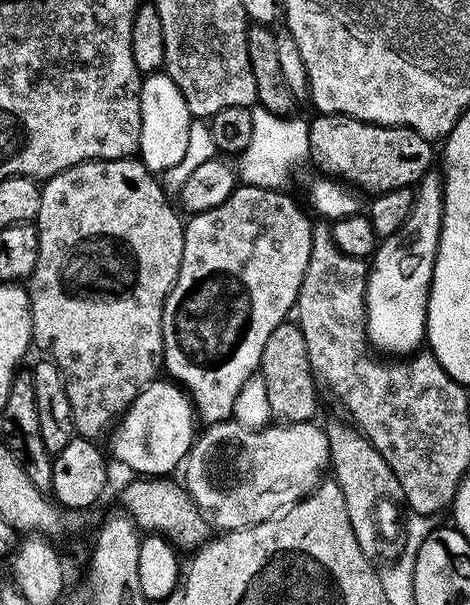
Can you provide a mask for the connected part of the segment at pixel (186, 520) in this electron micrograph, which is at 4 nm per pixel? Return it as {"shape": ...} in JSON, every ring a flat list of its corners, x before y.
{"shape":[[149,476,147,479,131,481,122,494,124,505,128,508,127,516,135,521,141,530,148,529,144,531,151,531,156,535,167,535,177,546,199,546,209,540,209,522,205,514,196,508,196,502,193,501,183,484,179,480,172,480,176,479,169,479,167,476]]}

